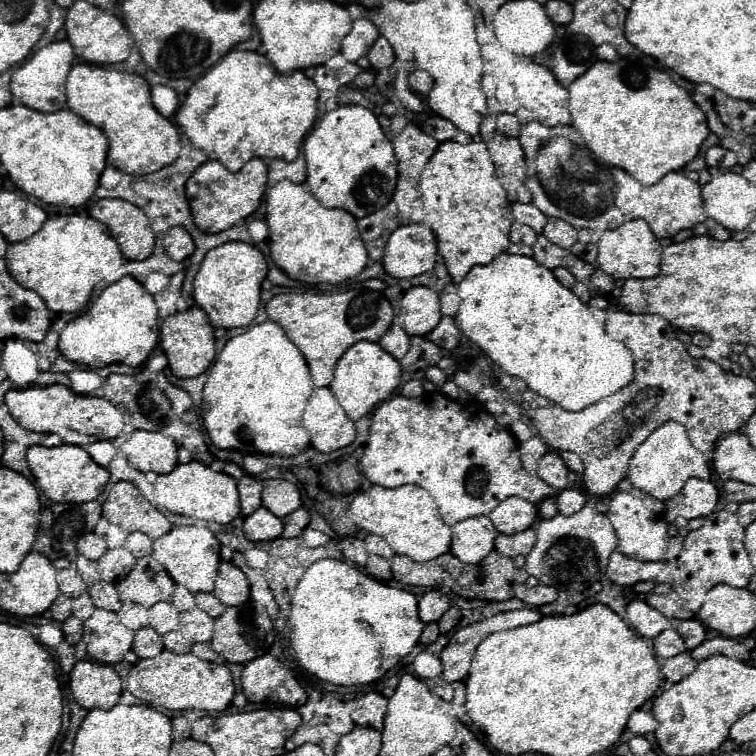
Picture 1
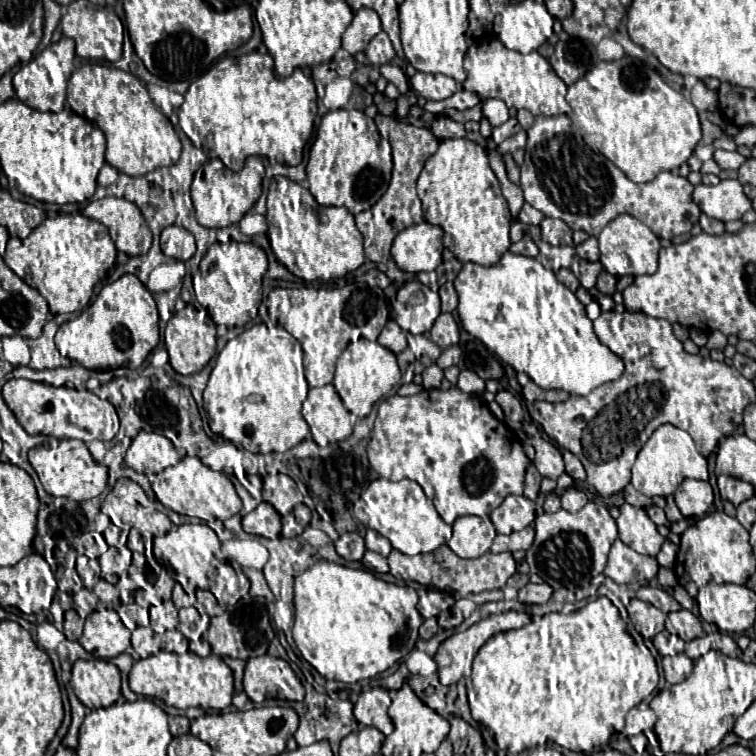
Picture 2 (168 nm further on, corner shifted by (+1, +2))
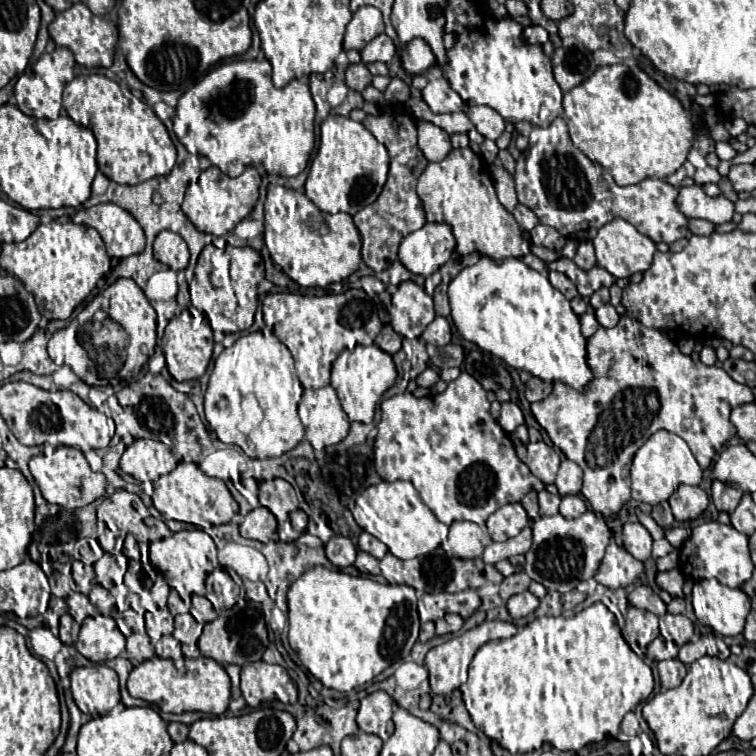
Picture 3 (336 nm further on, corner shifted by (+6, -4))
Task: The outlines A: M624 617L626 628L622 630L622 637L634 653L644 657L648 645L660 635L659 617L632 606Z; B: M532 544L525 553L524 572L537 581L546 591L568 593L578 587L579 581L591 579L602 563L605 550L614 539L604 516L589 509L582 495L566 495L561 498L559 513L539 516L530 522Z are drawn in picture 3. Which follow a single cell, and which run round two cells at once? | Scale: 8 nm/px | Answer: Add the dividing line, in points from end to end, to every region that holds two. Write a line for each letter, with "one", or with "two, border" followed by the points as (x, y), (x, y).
A: one
B: two, border (588, 509), (572, 518), (559, 514)

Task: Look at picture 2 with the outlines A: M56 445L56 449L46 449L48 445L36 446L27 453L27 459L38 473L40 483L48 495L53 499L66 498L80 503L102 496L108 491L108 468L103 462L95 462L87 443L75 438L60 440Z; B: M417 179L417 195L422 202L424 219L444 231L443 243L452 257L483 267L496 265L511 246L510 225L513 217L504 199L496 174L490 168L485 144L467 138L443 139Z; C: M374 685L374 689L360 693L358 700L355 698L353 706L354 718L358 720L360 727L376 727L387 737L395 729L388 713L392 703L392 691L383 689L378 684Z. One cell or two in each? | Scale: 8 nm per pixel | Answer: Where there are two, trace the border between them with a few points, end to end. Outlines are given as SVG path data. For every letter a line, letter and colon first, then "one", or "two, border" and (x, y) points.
A: one
B: one
C: one

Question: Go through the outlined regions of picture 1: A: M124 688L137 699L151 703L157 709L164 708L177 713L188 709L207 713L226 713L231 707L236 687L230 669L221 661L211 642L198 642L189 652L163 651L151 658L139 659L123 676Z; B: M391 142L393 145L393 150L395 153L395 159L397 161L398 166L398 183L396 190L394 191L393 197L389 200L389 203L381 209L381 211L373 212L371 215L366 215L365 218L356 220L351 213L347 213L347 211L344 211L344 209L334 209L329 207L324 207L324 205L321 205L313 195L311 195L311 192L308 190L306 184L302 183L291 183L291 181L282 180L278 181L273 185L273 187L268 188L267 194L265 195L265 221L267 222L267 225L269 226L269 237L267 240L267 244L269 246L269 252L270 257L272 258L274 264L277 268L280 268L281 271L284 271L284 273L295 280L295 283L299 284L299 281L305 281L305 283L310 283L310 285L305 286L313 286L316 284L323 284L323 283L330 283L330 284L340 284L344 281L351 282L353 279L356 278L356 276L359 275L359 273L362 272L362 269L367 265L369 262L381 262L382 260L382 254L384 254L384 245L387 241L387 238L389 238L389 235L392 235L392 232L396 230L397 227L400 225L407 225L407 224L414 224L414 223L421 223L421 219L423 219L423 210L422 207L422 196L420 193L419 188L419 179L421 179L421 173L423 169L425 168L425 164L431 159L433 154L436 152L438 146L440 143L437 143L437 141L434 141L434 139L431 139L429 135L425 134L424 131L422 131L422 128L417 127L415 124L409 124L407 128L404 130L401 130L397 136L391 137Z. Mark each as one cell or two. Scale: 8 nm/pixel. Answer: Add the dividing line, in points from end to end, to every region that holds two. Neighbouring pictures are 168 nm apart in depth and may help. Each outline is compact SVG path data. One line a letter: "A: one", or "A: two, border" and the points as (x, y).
A: two, border (190, 652), (204, 660), (220, 661)
B: two, border (356, 220), (356, 231), (369, 261)

